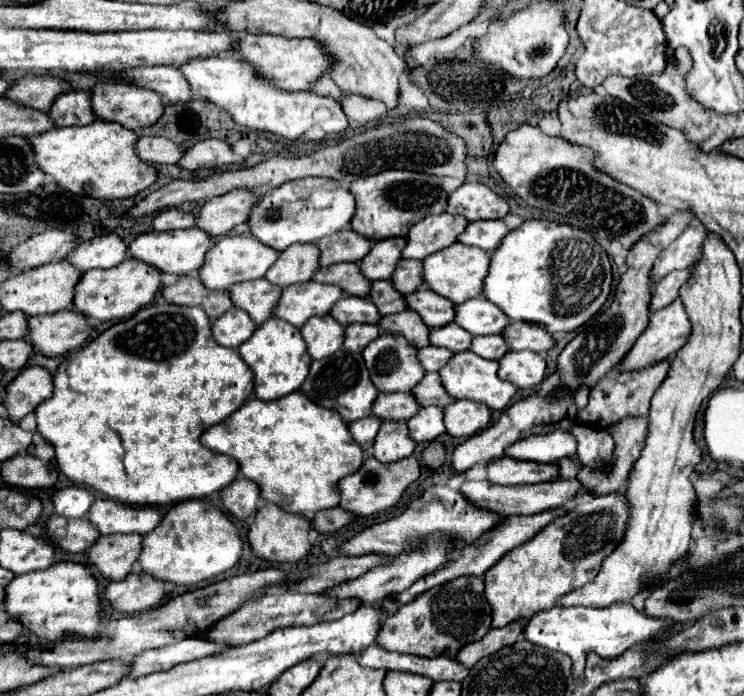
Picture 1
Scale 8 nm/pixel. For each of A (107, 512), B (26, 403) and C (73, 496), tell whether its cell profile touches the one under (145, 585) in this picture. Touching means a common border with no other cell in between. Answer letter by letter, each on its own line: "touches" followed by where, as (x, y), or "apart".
A: apart
B: apart
C: apart

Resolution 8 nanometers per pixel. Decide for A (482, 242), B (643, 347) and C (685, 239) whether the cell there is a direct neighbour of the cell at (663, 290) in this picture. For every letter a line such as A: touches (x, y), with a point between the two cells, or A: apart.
A: apart
B: touches (666, 305)
C: touches (671, 271)

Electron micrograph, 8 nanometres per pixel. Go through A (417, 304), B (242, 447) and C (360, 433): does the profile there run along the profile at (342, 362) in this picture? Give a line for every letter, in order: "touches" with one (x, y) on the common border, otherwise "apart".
A: apart
B: touches (323, 406)
C: touches (360, 419)

